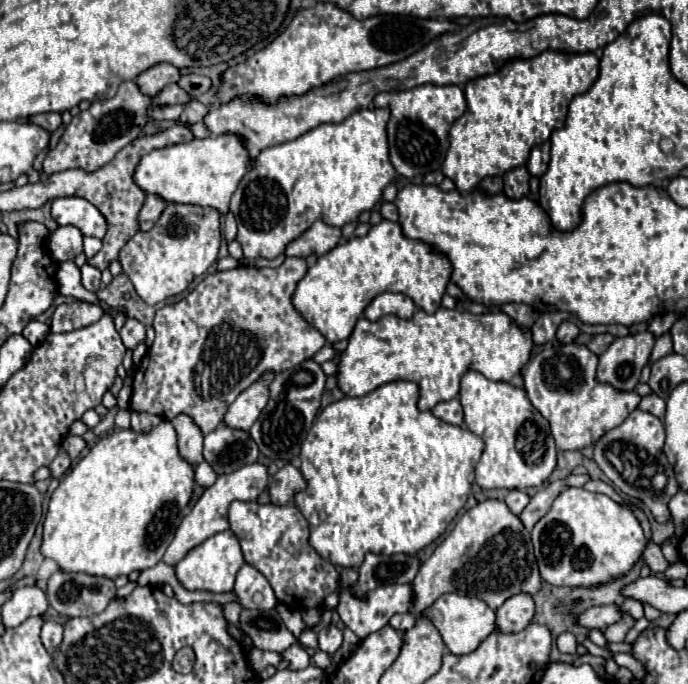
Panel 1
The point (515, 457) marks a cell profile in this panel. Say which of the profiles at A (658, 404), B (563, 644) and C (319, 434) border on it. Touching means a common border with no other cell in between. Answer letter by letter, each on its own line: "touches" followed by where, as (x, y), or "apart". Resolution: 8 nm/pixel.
A: apart
B: apart
C: touches (482, 451)

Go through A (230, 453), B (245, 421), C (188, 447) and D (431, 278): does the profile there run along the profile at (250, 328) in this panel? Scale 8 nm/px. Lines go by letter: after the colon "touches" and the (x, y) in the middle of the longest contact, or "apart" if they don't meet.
A: touches (212, 429)
B: touches (246, 389)
C: touches (192, 420)
D: touches (301, 313)

